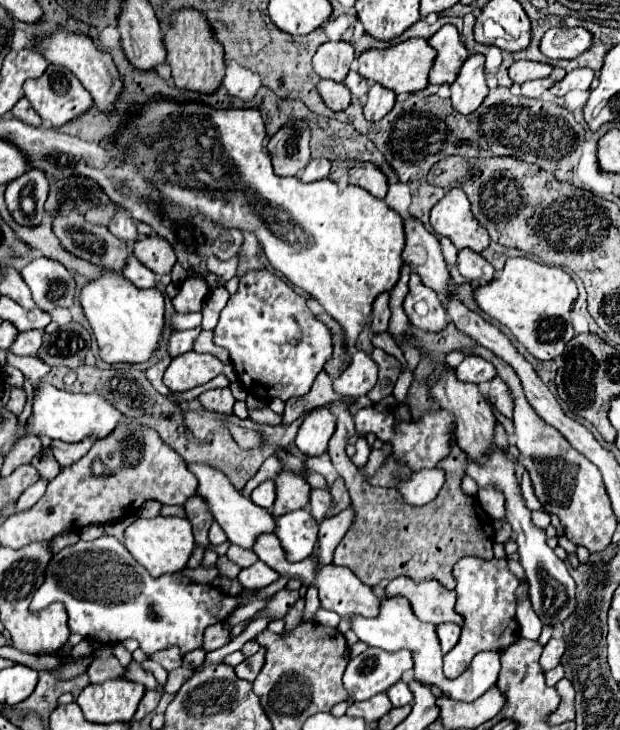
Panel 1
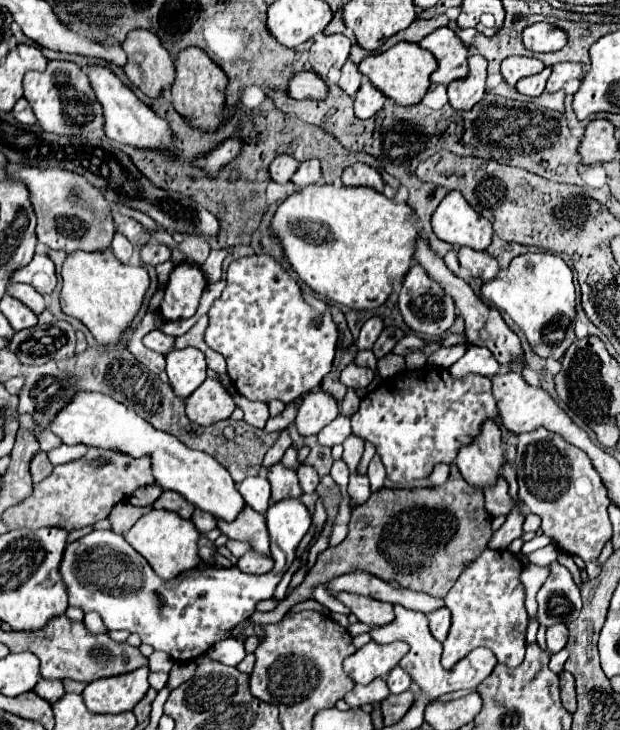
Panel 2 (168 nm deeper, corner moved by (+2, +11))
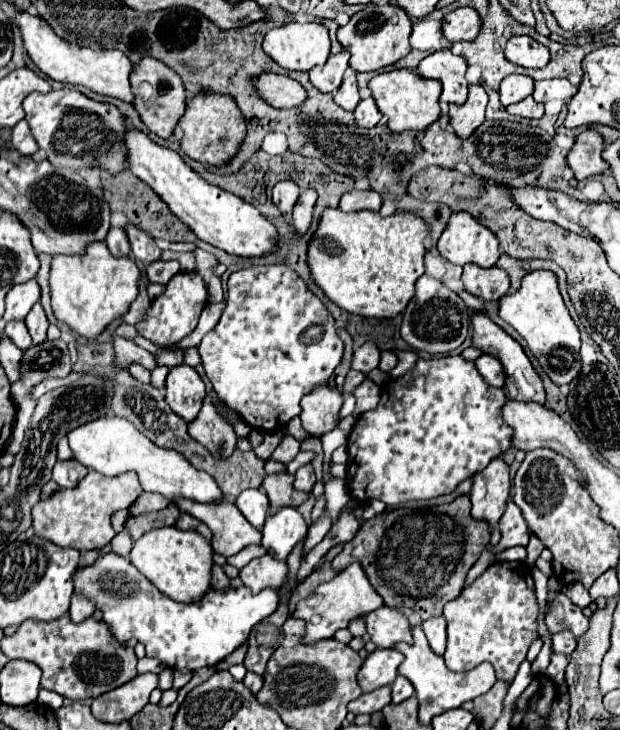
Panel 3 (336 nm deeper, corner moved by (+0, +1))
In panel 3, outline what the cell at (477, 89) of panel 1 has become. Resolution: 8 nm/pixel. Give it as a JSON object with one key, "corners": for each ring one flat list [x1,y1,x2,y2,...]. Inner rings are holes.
{"corners":[[470,85,468,101,462,105,452,103,450,105,450,125,460,137,470,137,472,131,482,125,484,121,484,109,488,103,486,89,482,85]]}

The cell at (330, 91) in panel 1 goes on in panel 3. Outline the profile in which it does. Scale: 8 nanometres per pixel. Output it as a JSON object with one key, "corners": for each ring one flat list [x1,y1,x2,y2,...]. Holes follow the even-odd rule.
{"corners":[[262,73,254,83,256,83,260,95,272,107,292,109,292,107,300,107,300,103,304,103,304,99,306,99,304,87,286,75]]}

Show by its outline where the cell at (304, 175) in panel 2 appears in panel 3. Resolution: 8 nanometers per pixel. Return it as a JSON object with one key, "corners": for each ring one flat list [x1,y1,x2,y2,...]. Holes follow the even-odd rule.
{"corners":[[306,189,300,193,300,199,294,207,294,213,292,213,292,223,296,227,298,233,306,233,310,221,312,221,312,207,316,203,316,191,312,189]]}

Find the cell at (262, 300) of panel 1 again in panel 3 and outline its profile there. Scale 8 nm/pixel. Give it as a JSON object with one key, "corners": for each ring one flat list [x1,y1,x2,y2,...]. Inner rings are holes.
{"corners":[[260,265,232,273,228,279,226,309,218,325,208,331,198,345,206,377,218,397,224,399,228,407,236,409,250,427,260,431,282,429,292,417,300,415,300,399,318,385,328,383,342,359,342,351,344,343,336,335,332,315,286,265]]}

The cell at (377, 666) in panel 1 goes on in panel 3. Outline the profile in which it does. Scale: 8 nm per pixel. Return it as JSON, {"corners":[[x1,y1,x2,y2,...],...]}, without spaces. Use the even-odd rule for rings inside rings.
{"corners":[[376,649,370,653,358,673,358,685,364,693,378,687,390,685,398,675,398,665,404,661,404,655,396,649]]}

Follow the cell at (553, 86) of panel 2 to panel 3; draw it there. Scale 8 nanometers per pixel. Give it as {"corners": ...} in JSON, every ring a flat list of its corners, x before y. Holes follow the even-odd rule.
{"corners":[[546,79,546,81,536,81,532,97,540,103,548,101,566,101,574,97,578,91,576,85,572,85,568,79]]}

